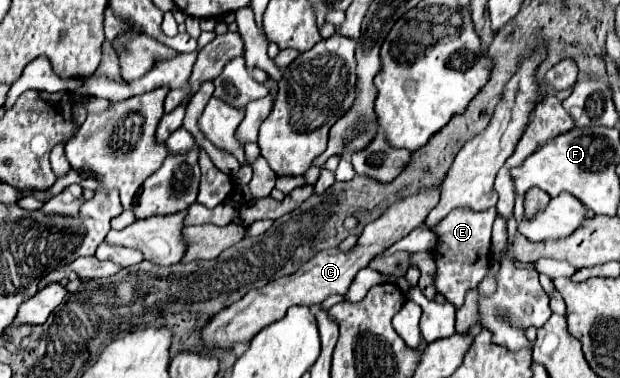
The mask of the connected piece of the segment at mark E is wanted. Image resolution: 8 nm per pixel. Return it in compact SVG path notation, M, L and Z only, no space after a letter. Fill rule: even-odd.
M496 207L486 211L472 209L452 209L440 225L434 225L430 231L436 235L434 261L436 261L436 293L440 293L456 309L464 305L464 297L470 289L478 289L480 281L488 275L490 269L489 235L496 217Z

